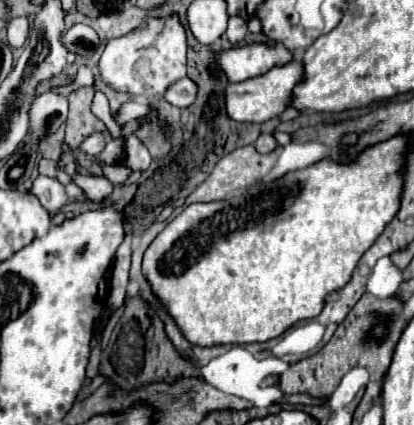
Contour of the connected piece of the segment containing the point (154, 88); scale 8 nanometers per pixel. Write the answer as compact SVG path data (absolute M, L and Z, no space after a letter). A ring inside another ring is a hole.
M171 16L171 18L163 18L163 20L157 20L157 18L147 18L145 20L145 28L143 30L137 30L137 32L131 32L127 36L121 36L121 38L113 38L107 42L105 50L103 50L103 56L97 64L97 70L103 78L103 82L107 86L111 86L113 90L117 92L127 92L131 96L163 96L165 90L175 84L177 80L185 78L187 76L187 42L185 42L185 28L181 26L179 18L177 16Z

